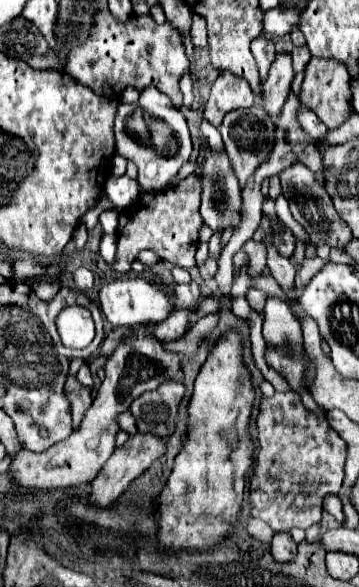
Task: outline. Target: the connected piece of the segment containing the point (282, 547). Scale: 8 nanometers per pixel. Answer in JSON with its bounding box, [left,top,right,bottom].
[270,533,296,563]

